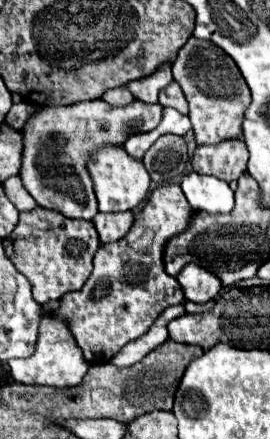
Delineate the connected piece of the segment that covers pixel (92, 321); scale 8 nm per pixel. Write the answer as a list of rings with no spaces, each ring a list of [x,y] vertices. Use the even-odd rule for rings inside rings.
[[[160,185],[152,191],[148,203],[134,219],[132,229],[122,237],[120,241],[100,245],[100,249],[94,255],[94,271],[84,283],[84,287],[76,293],[66,293],[60,299],[60,307],[54,311],[58,317],[68,321],[76,343],[82,347],[82,353],[88,363],[106,363],[110,361],[126,343],[138,339],[144,335],[150,325],[156,321],[156,317],[170,305],[178,305],[184,301],[180,283],[170,277],[164,269],[164,247],[166,241],[170,241],[176,233],[182,233],[192,219],[192,207],[186,201],[180,185]]]

